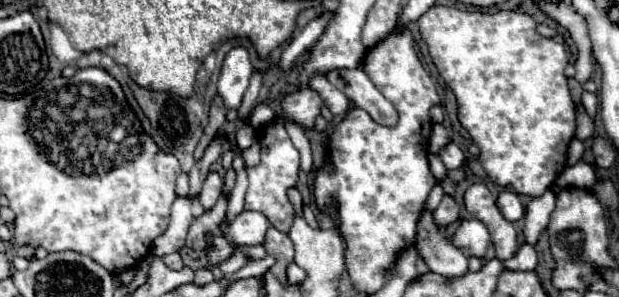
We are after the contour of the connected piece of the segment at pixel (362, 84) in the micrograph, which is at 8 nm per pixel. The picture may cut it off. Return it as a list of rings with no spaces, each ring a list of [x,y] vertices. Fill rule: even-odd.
[[[335,69],[327,73],[329,83],[343,91],[359,109],[367,111],[373,121],[393,127],[397,123],[395,107],[381,95],[363,69]]]

